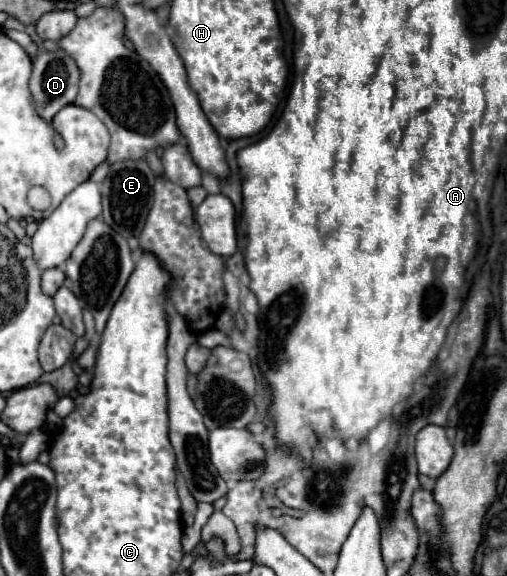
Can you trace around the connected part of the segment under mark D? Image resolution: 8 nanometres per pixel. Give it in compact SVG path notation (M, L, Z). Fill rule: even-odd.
M63 50L39 52L39 56L33 62L33 74L29 78L29 90L31 90L31 96L33 96L33 106L35 106L37 116L51 122L53 116L61 108L75 102L77 84L79 84L79 68L77 68L77 64L73 62L71 56L67 56Z

